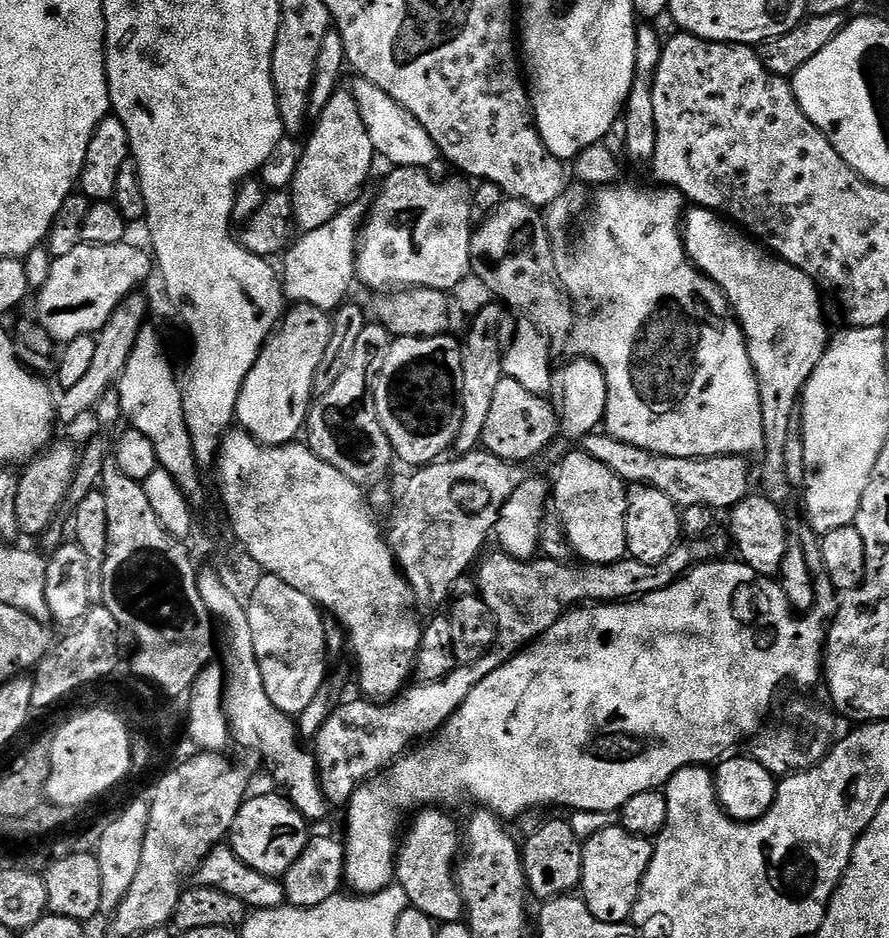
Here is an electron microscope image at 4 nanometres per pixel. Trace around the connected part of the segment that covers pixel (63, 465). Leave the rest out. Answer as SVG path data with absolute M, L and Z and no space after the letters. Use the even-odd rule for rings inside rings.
M56 442L41 452L36 459L28 461L23 471L19 473L18 526L25 537L43 537L44 533L57 523L56 515L59 514L60 507L65 507L68 491L72 489L76 477L77 465L78 448L72 444Z

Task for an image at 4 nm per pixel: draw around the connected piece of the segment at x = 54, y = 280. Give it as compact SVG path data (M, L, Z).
M81 242L70 254L55 257L50 278L35 293L35 319L57 345L74 338L96 336L106 326L114 310L154 272L154 260L147 251L126 244L94 246Z

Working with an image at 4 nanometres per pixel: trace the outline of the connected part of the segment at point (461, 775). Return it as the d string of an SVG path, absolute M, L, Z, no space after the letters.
M716 558L711 562L697 563L666 590L658 590L658 594L650 594L638 600L619 604L577 606L565 612L564 617L549 632L545 632L535 644L529 644L524 651L507 660L498 670L494 670L494 674L482 678L482 682L478 682L478 686L470 690L470 698L462 702L460 709L448 719L448 723L444 725L439 735L421 743L415 750L399 757L391 765L392 777L389 778L388 784L392 788L379 788L376 782L368 782L356 791L354 803L347 809L349 810L348 837L343 837L342 840L344 878L347 887L352 887L349 889L353 893L367 894L381 892L393 883L396 875L397 845L402 836L400 823L404 820L404 808L410 807L411 804L440 806L443 805L443 800L456 800L465 792L470 799L480 803L477 805L481 809L493 812L495 816L508 822L515 821L525 812L545 810L544 808L550 807L551 804L568 808L567 810L572 812L582 810L619 812L626 802L630 802L630 798L634 798L634 794L663 789L668 779L683 768L715 765L721 757L735 749L732 747L739 740L747 741L755 736L761 728L765 727L769 719L768 711L776 700L776 691L783 684L797 684L800 688L808 688L816 683L819 685L824 663L826 620L814 616L815 614L797 614L791 602L787 600L780 582L771 576L758 574L748 564L733 560Z

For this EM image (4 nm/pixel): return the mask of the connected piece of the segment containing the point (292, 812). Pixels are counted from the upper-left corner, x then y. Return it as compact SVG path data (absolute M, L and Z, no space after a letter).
M252 796L245 799L238 810L238 818L234 818L234 826L228 831L226 837L232 852L250 870L258 870L258 874L282 878L298 862L298 854L306 850L310 839L309 821L304 819L287 796Z

